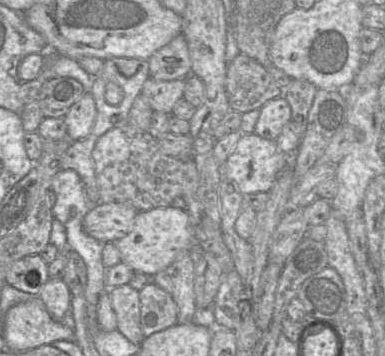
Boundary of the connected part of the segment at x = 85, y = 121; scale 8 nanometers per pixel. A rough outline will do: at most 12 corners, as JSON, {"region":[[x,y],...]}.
{"region":[[84,92],[64,116],[71,142],[89,135],[97,109]]}

